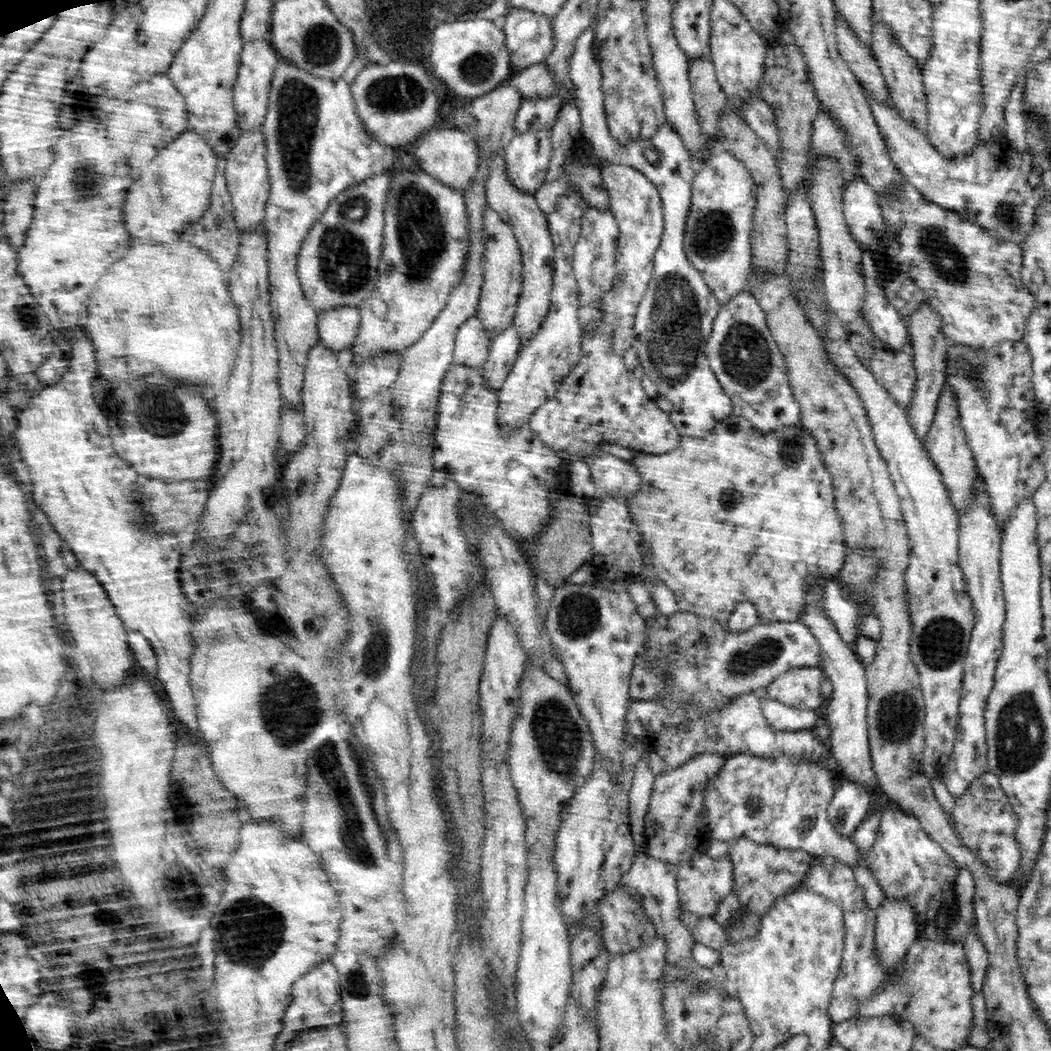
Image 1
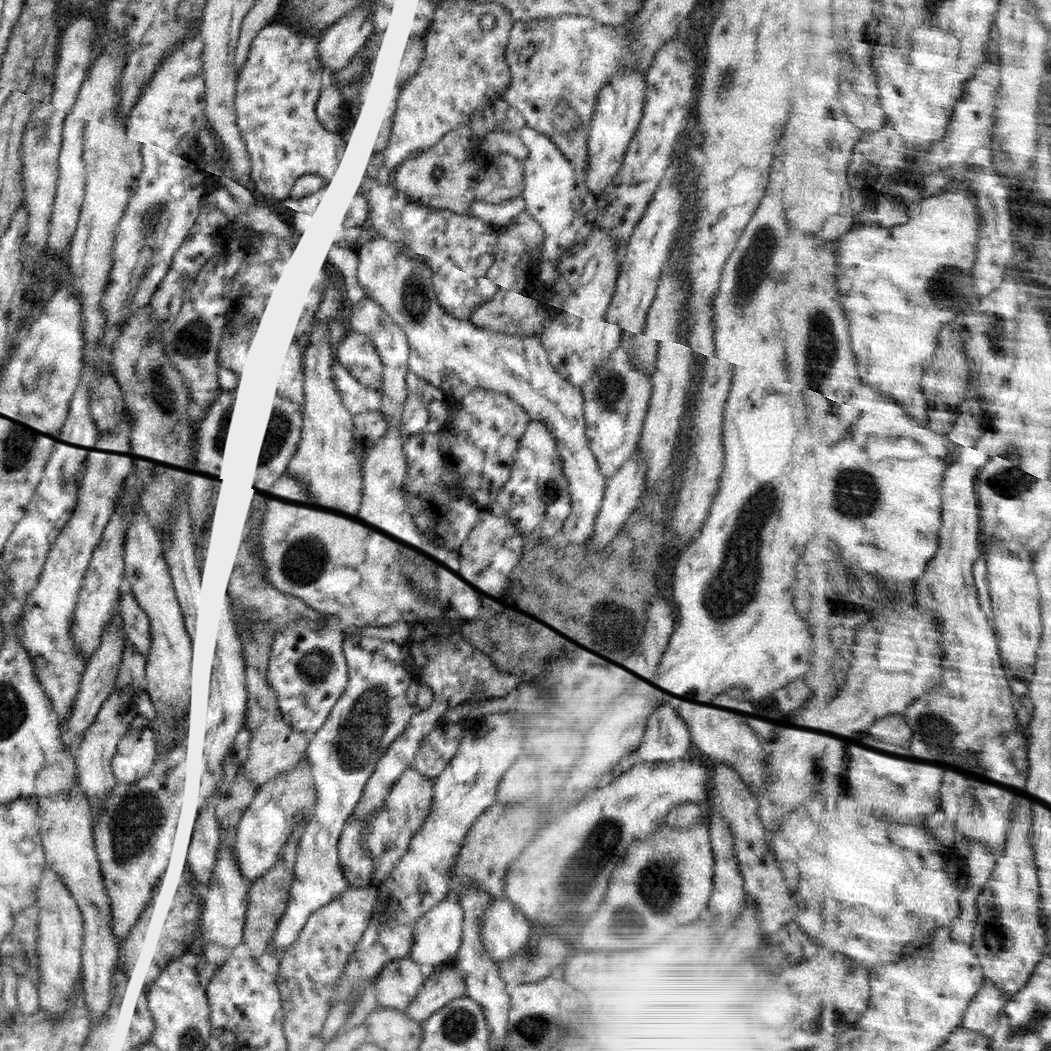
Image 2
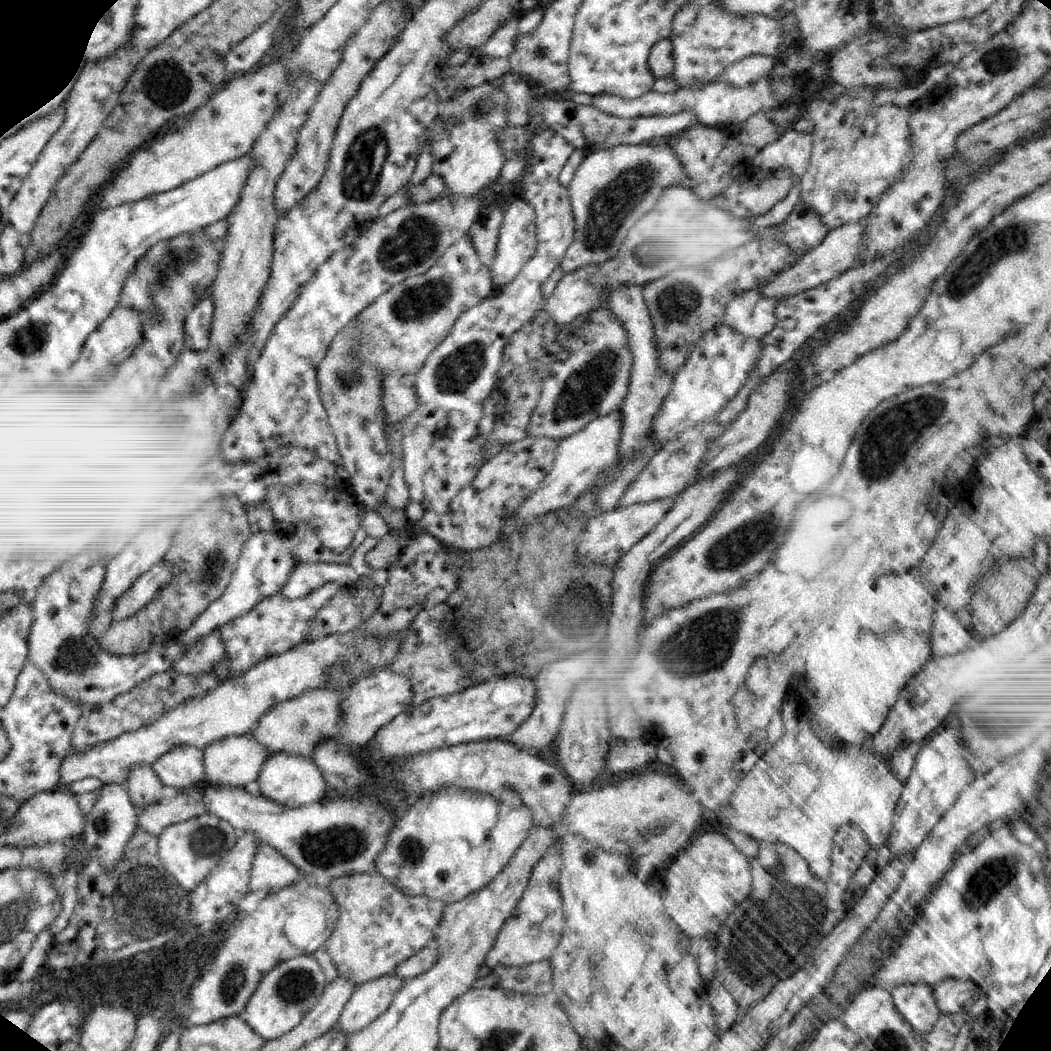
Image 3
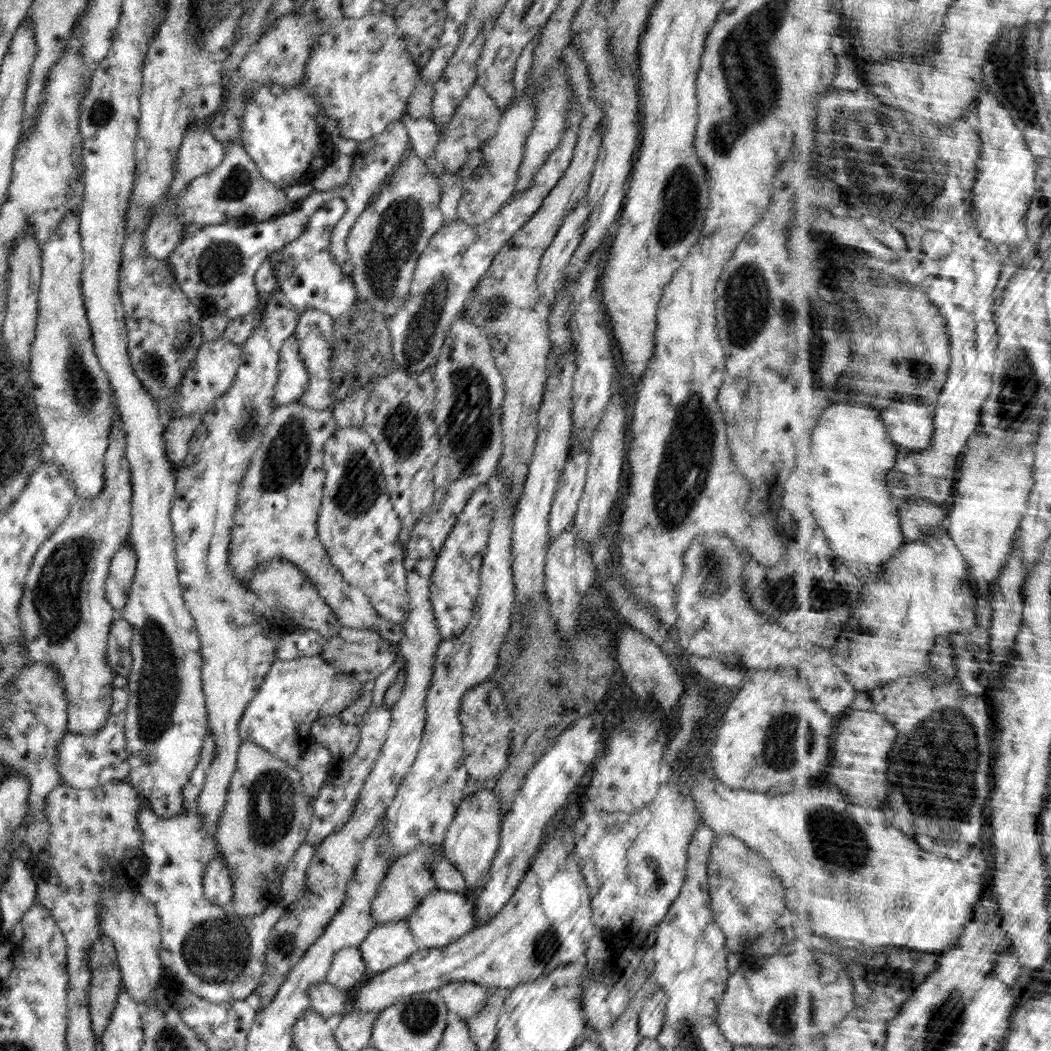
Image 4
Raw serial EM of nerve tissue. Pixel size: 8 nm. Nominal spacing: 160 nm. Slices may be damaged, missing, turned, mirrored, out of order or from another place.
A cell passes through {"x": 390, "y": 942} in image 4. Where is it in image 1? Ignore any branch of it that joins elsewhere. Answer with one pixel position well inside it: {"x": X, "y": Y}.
{"x": 526, "y": 159}

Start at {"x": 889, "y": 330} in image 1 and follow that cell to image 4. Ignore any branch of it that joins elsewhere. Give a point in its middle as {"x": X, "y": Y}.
{"x": 123, "y": 567}

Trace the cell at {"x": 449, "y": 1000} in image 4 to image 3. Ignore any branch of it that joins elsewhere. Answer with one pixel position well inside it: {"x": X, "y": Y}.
{"x": 270, "y": 871}

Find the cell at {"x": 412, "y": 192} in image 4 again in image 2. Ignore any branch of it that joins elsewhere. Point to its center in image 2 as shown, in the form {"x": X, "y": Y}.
{"x": 454, "y": 356}

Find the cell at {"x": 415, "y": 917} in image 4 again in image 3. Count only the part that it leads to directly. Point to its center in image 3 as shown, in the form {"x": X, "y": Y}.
{"x": 295, "y": 781}

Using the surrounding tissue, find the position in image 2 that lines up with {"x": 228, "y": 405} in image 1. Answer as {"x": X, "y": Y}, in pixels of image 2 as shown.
{"x": 826, "y": 786}

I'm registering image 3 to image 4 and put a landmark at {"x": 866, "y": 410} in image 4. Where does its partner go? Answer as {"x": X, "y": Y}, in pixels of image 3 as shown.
{"x": 917, "y": 601}

